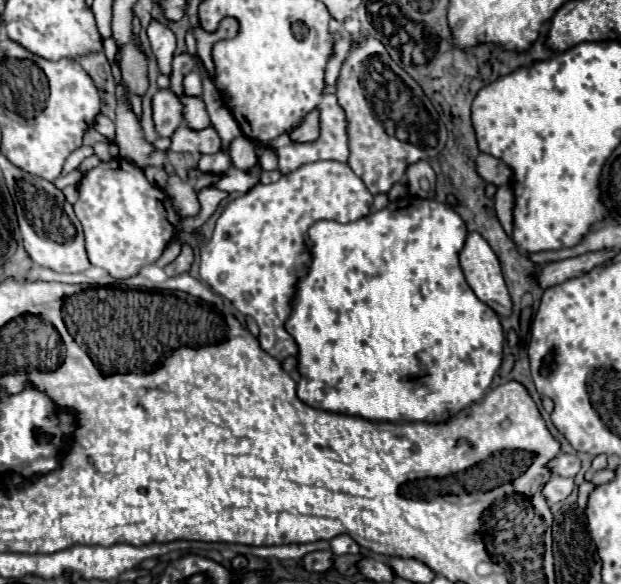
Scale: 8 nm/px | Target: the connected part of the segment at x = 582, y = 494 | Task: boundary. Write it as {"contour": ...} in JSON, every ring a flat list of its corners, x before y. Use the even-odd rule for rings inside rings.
{"contour":[[584,481,581,485,578,486,577,506,579,506,581,510,585,510,589,495,594,488,595,488,594,484,588,481]]}

